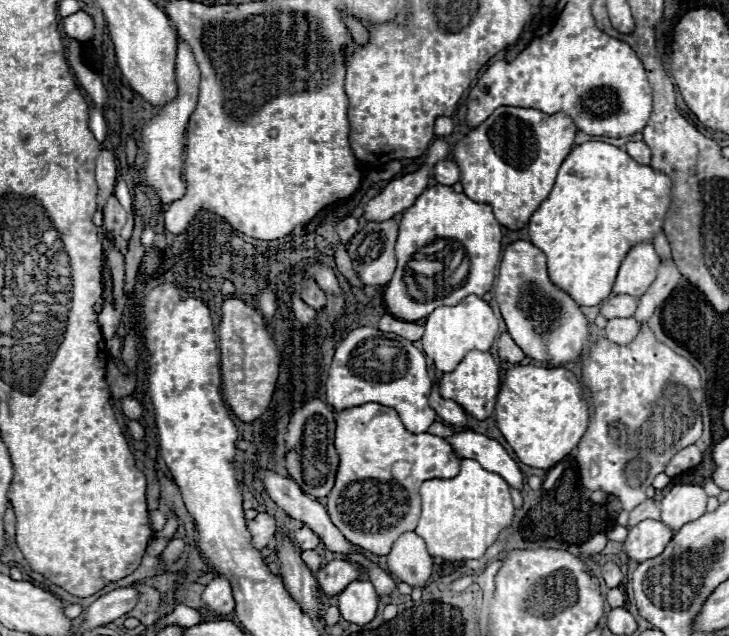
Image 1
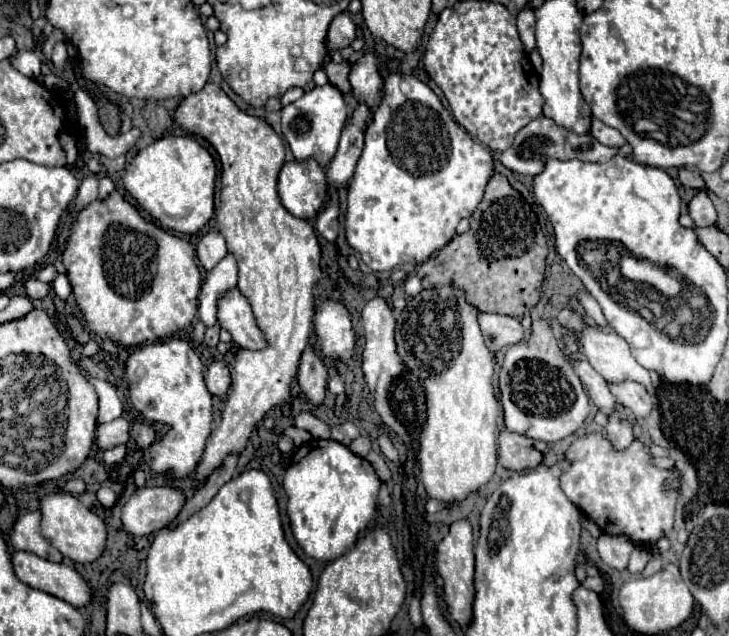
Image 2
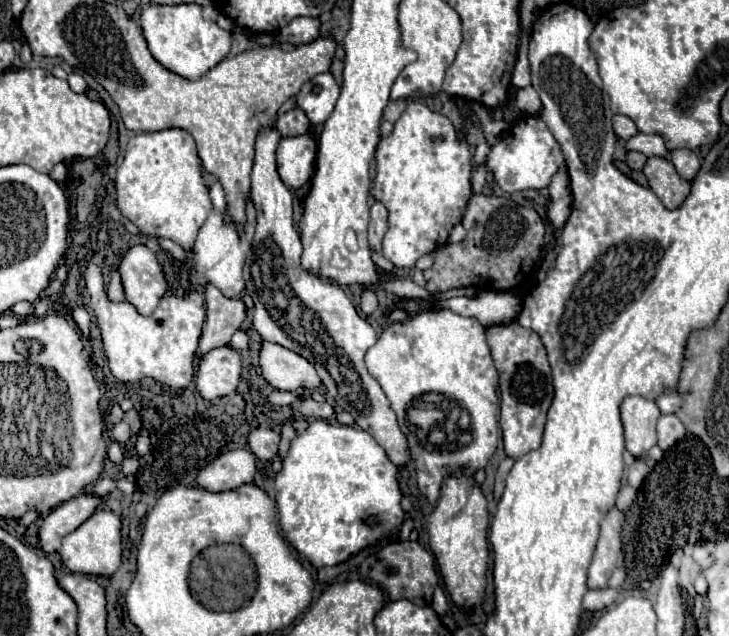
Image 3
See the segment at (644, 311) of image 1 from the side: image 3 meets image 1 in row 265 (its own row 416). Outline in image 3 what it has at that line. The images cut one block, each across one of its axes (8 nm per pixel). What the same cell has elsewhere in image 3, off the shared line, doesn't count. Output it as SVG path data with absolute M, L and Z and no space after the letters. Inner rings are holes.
M674 414L660 416L656 430L658 430L658 446L662 450L672 448L678 440L682 440L686 436L686 430L684 430L682 422Z

